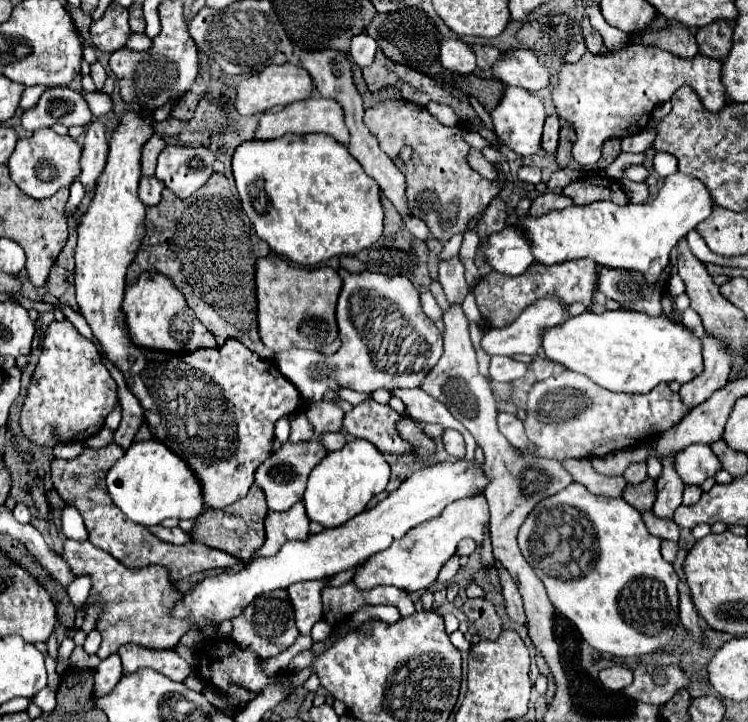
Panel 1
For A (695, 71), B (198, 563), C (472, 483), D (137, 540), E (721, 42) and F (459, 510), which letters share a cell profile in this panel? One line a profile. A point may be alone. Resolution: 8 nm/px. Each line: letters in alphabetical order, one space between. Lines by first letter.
A
B D
C
E
F

